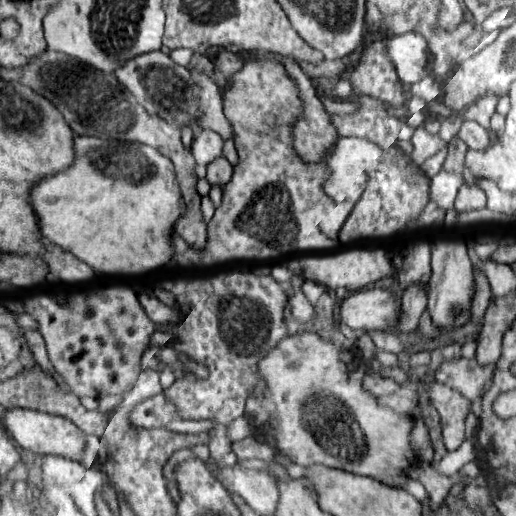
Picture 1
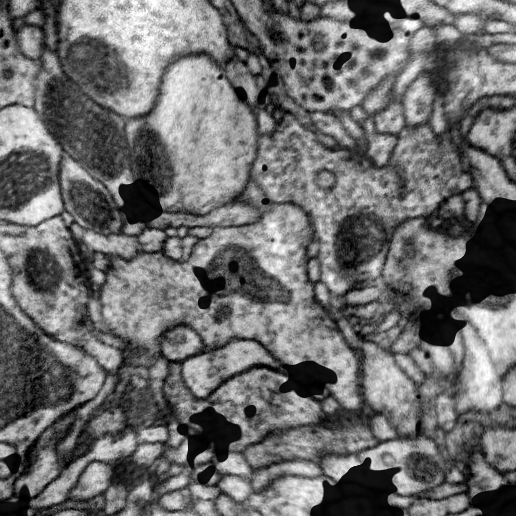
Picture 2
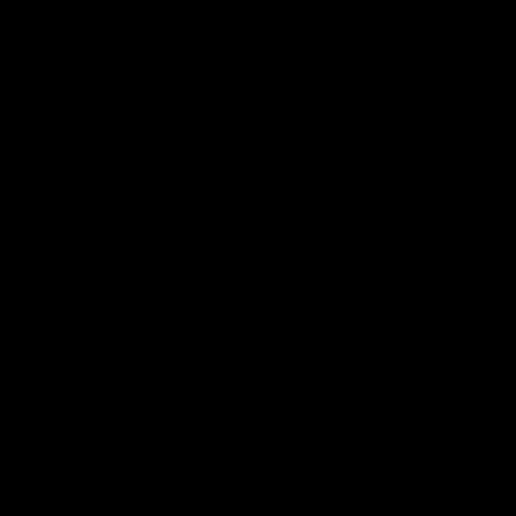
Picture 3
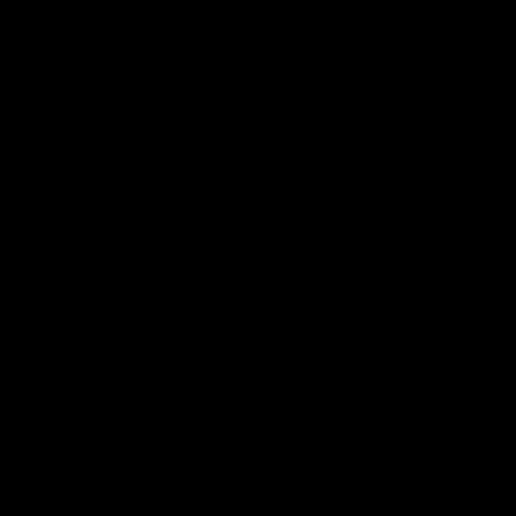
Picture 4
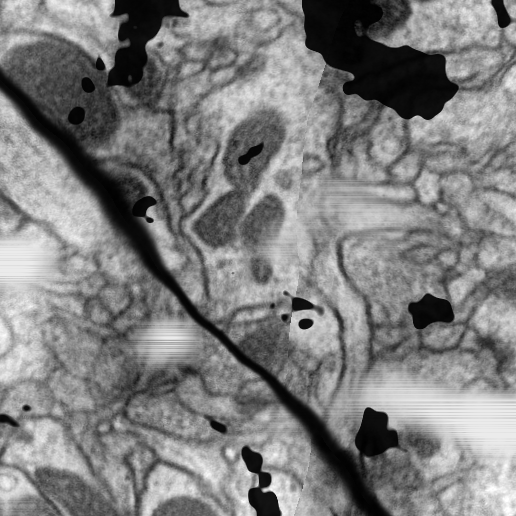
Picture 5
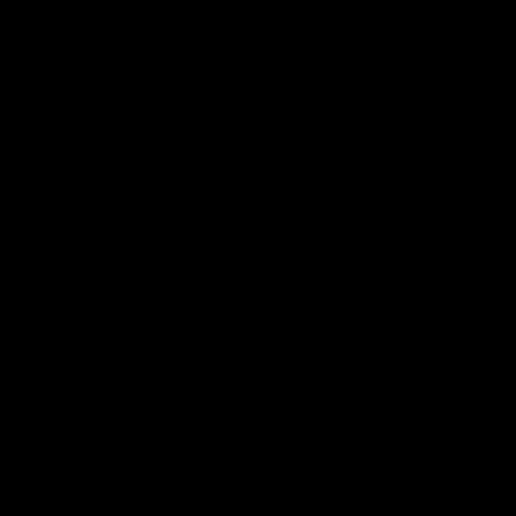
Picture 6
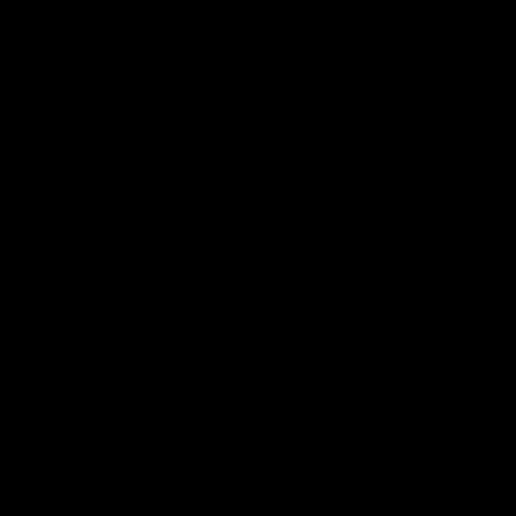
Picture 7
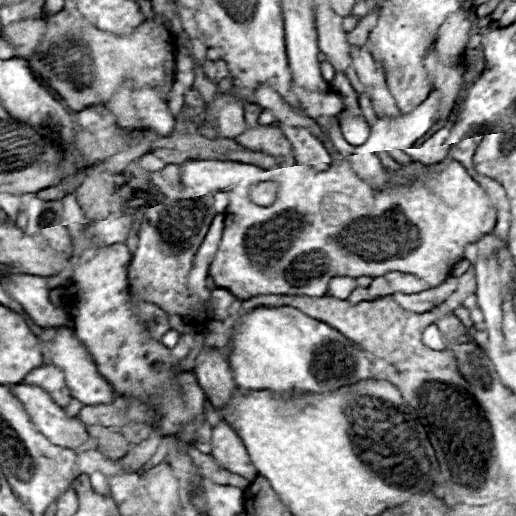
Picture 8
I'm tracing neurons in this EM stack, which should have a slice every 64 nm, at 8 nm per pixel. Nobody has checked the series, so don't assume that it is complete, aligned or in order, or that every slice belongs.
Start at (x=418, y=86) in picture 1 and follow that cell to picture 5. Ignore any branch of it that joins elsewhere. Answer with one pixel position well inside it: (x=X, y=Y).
(x=425, y=183)

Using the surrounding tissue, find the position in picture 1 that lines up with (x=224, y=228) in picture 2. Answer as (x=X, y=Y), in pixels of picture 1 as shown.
(x=209, y=226)

